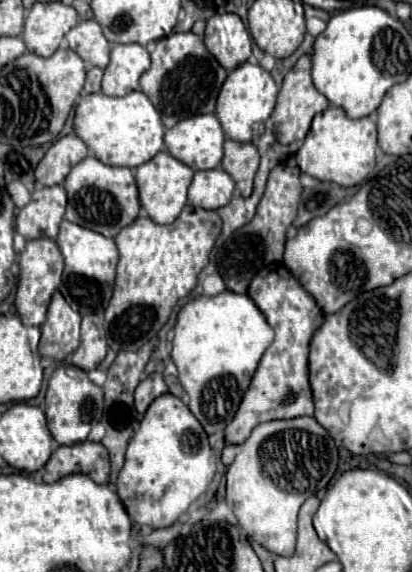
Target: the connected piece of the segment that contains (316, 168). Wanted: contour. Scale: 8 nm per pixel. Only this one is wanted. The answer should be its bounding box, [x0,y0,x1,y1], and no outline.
[297,107,377,187]

